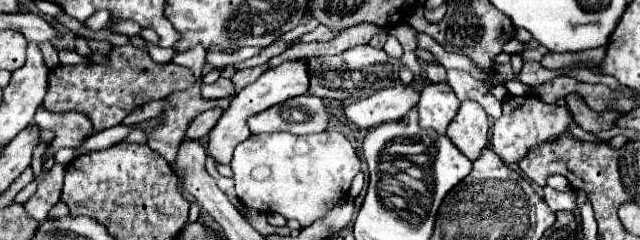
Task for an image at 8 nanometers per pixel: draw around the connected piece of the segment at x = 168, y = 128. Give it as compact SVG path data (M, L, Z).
M197 81L197 85L193 85L191 89L169 95L169 109L163 115L163 125L159 125L155 131L149 133L149 141L147 141L149 147L157 151L161 157L165 157L171 167L175 165L179 145L183 143L183 135L189 123L193 121L193 117L213 107L221 107L221 109L229 107L229 99L217 99L217 101L201 99L199 85L201 83Z

